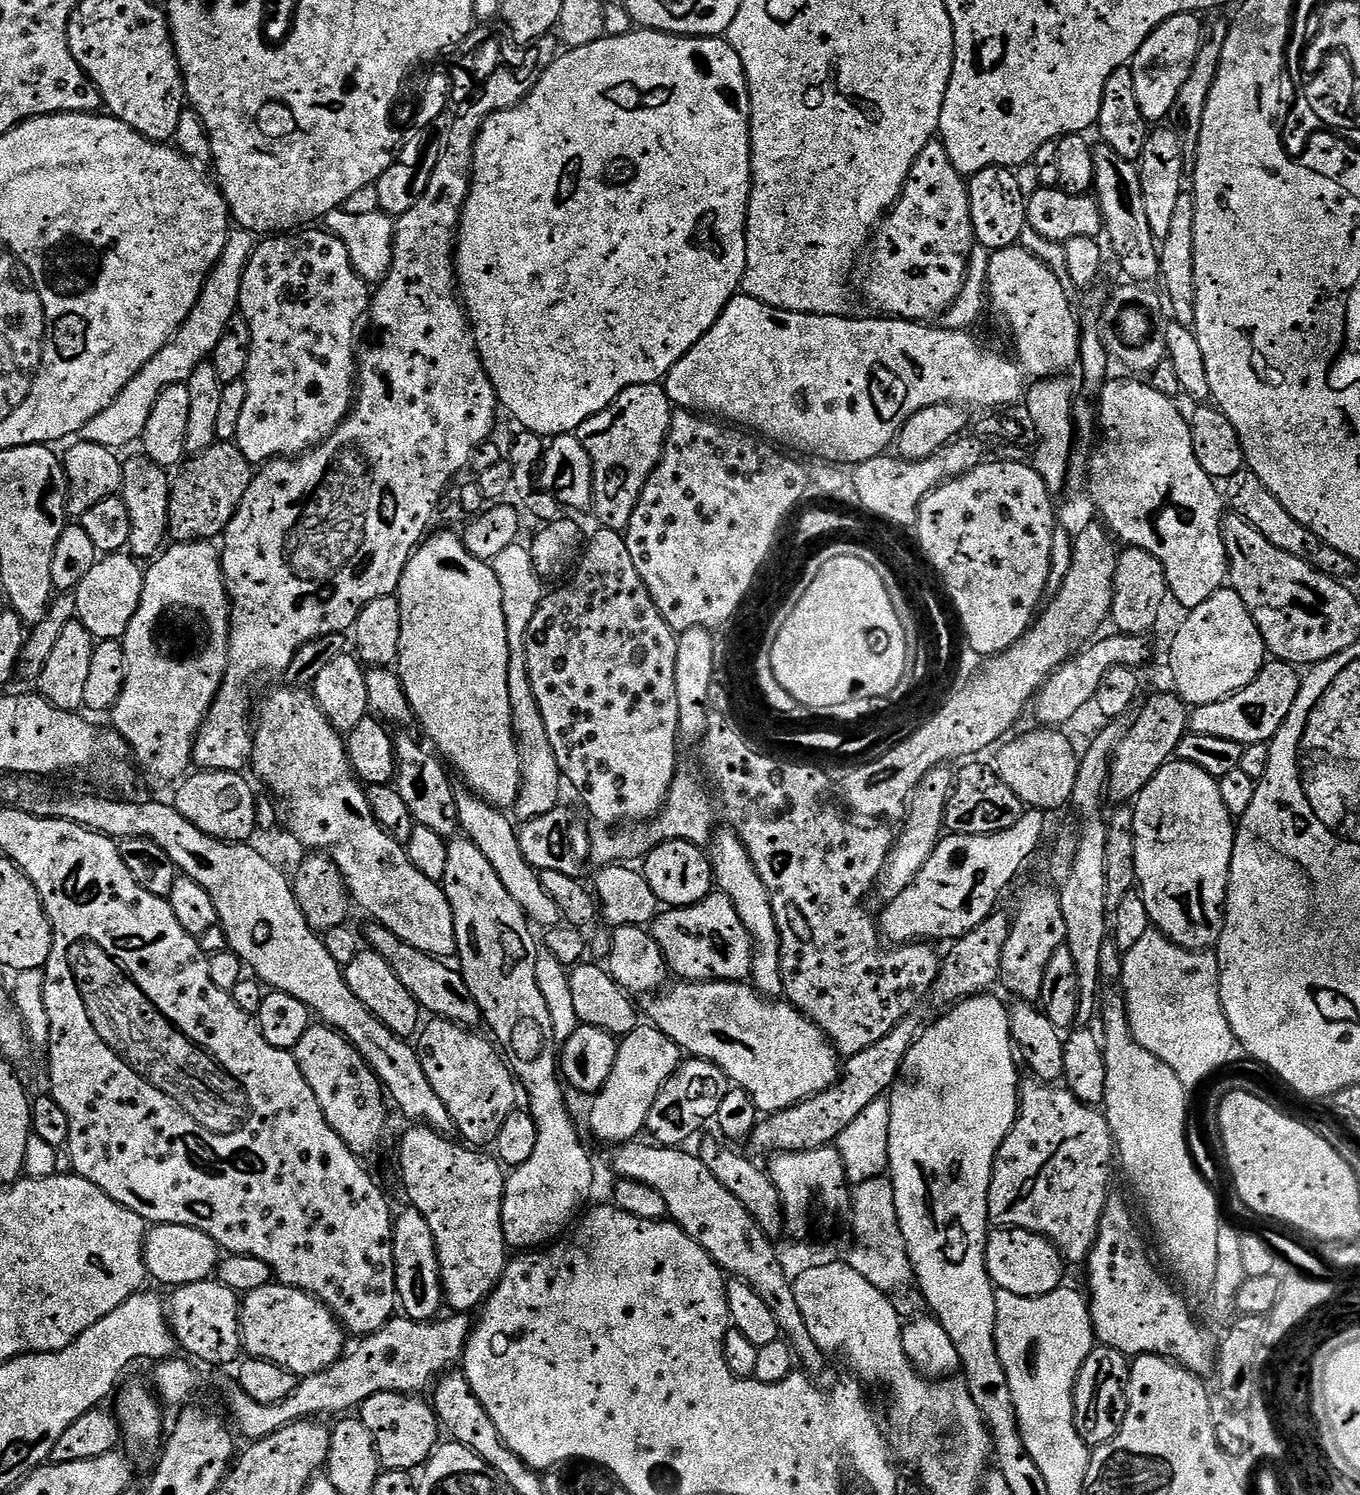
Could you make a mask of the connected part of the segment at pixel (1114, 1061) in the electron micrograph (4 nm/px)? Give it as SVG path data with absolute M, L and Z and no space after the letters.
M1105 991L1098 1008L1099 1023L1104 1023L1102 1043L1106 1058L1106 1094L1102 1111L1112 1131L1116 1144L1118 1164L1124 1167L1126 1175L1132 1179L1132 1188L1144 1203L1144 1212L1172 1263L1178 1279L1184 1283L1183 1291L1189 1297L1213 1295L1218 1274L1218 1230L1222 1223L1217 1193L1202 1178L1202 1174L1192 1161L1188 1149L1188 1110L1190 1107L1189 1089L1178 1082L1178 1074L1166 1066L1150 1050L1142 1050L1130 1030L1128 1004L1119 991Z

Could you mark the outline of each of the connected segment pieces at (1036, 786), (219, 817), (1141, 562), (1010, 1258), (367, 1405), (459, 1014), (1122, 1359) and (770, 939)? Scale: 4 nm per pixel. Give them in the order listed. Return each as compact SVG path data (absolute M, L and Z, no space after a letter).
M1036 726L1033 732L1024 732L1017 740L1009 739L1007 742L999 745L1000 753L996 756L994 767L997 774L1018 794L1018 798L1032 810L1049 810L1048 808L1060 808L1063 804L1067 805L1072 799L1074 790L1074 778L1078 778L1078 766L1080 765L1080 756L1078 748L1068 741L1067 731L1057 730L1052 726Z
M226 770L193 771L187 777L188 784L179 785L181 788L174 797L176 809L190 822L194 822L202 834L210 834L210 838L224 840L228 844L247 844L253 839L251 836L258 832L258 795L248 785L246 777Z
M1125 547L1116 558L1114 574L1114 594L1112 595L1112 614L1110 624L1117 633L1126 636L1149 635L1148 631L1160 620L1160 611L1164 608L1164 599L1170 593L1166 582L1166 570L1154 554L1146 550Z
M997 1227L989 1231L986 1266L993 1285L999 1291L1019 1296L1045 1296L1065 1283L1066 1261L1059 1248L1037 1232L1027 1232L1021 1228Z
M374 1394L360 1405L358 1418L374 1438L380 1466L384 1470L412 1472L419 1469L427 1464L442 1440L442 1429L439 1420L436 1419L435 1408L427 1399L416 1394Z
M369 923L368 940L371 951L376 952L398 974L398 982L414 994L414 998L420 1003L421 1009L433 1017L448 1020L451 1024L461 1025L469 1030L481 1023L480 1007L474 1002L474 994L470 994L470 986L466 986L464 975L455 967L452 968L443 959L426 954L398 938L385 924Z
M1103 1346L1093 1347L1076 1379L1074 1406L1076 1407L1076 1429L1084 1443L1089 1446L1105 1444L1118 1434L1128 1409L1129 1357L1118 1350Z
M720 830L715 833L714 843L710 848L710 859L715 887L725 892L730 902L734 902L734 910L738 910L738 918L742 918L742 926L746 926L754 945L751 983L763 996L783 997L784 983L780 973L780 935L778 934L778 922L774 918L774 910L770 902L770 894L766 890L766 882L762 882L744 843L731 830Z

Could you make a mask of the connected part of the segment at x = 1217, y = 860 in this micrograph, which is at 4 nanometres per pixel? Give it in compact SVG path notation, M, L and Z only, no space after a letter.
M1171 759L1167 764L1163 764L1158 770L1158 774L1154 774L1150 778L1150 782L1136 797L1134 807L1134 866L1136 867L1136 883L1140 897L1146 902L1146 910L1152 919L1152 928L1161 932L1163 936L1174 941L1178 946L1190 948L1193 950L1208 950L1220 941L1222 934L1222 926L1224 925L1224 907L1228 901L1228 879L1230 878L1230 862L1234 854L1234 842L1236 841L1237 825L1234 823L1234 817L1226 810L1225 804L1222 802L1222 794L1220 793L1219 779L1210 774L1206 774L1206 770L1198 770L1198 766L1194 766L1185 760Z

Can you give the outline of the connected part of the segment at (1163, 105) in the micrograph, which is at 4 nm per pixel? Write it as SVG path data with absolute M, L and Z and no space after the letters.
M1187 12L1178 14L1166 22L1162 22L1142 42L1135 58L1130 61L1134 74L1134 94L1138 97L1138 110L1142 110L1142 118L1149 122L1164 122L1173 115L1172 107L1182 91L1182 85L1194 66L1194 58L1198 58L1202 20L1199 15Z

